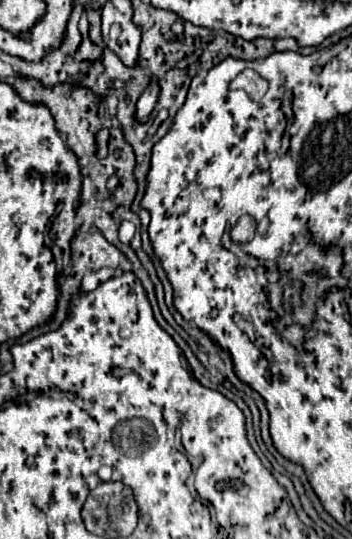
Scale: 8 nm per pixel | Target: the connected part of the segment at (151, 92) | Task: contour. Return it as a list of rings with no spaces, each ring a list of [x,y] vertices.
[[[149,83],[149,87],[143,91],[139,97],[139,101],[137,101],[137,111],[135,111],[135,115],[137,115],[141,121],[145,121],[145,119],[149,117],[149,113],[153,111],[157,99],[159,99],[159,85],[157,85],[157,83]]]

